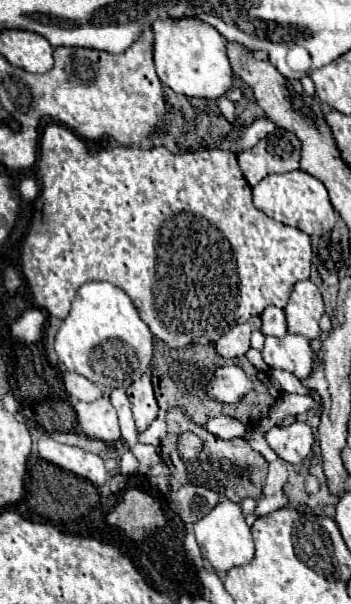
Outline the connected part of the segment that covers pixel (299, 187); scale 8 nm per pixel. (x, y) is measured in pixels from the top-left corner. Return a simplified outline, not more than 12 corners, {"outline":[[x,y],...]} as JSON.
{"outline":[[295,170],[253,186],[269,218],[323,236],[335,226],[327,188]]}

